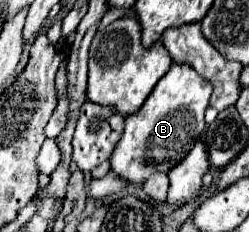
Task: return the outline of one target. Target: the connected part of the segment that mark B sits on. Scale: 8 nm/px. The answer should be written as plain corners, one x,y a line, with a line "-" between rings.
173,61
169,73
165,73
165,77
157,83
157,89
153,89
153,93
147,97
145,105
135,115
125,117
123,135
111,155
111,171
131,183
143,183
153,173
173,169
191,151
191,147
195,145
195,141
201,137
201,133
205,129
203,113
209,107
211,91
213,91
213,85
209,81
201,79
199,73
191,65

